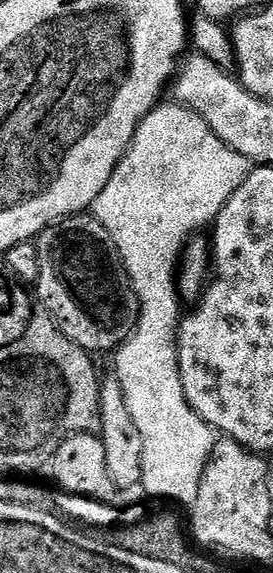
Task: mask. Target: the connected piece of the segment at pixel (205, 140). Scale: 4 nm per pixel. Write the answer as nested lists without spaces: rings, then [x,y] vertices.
[[[160,103],[138,124],[136,135],[126,149],[126,154],[120,159],[116,171],[112,171],[104,191],[100,191],[100,195],[96,195],[92,206],[92,216],[100,222],[104,227],[104,231],[108,231],[112,243],[116,243],[116,251],[120,255],[122,265],[128,271],[128,279],[136,291],[138,302],[140,302],[138,328],[119,349],[114,350],[112,354],[112,360],[114,360],[112,373],[113,376],[117,377],[120,387],[124,391],[124,403],[128,403],[128,411],[132,411],[132,420],[136,423],[136,427],[144,439],[144,471],[142,472],[141,488],[143,490],[147,489],[154,497],[167,497],[170,501],[179,501],[180,504],[190,507],[193,506],[196,495],[200,491],[200,479],[204,475],[206,465],[210,462],[210,456],[216,444],[216,433],[208,423],[204,423],[204,419],[200,419],[200,415],[196,415],[196,411],[184,395],[184,383],[180,379],[180,367],[178,366],[178,327],[184,316],[184,305],[178,296],[176,274],[182,260],[182,250],[186,248],[187,241],[199,231],[202,231],[205,225],[206,228],[213,226],[214,220],[220,215],[220,211],[224,207],[224,203],[228,203],[228,199],[232,199],[232,195],[236,195],[240,183],[244,183],[244,179],[248,179],[252,163],[244,155],[232,151],[232,147],[225,145],[212,131],[212,127],[208,127],[208,123],[204,123],[204,119],[200,115],[196,115],[196,111],[192,111],[186,105],[166,104]]]

